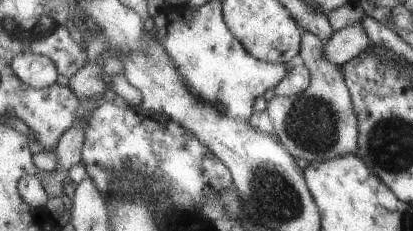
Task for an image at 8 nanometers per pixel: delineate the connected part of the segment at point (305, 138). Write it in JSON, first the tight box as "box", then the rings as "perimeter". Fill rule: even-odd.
{"box":[268,30,359,163],"perimeter":[[[308,30],[304,31],[300,56],[311,72],[312,82],[286,106],[288,114],[285,120],[280,120],[280,104],[276,104],[276,98],[268,106],[279,140],[293,157],[304,158],[310,163],[326,162],[337,156],[355,153],[359,147],[359,118],[350,89],[341,68],[326,58],[325,46],[326,42],[321,38]]]}

